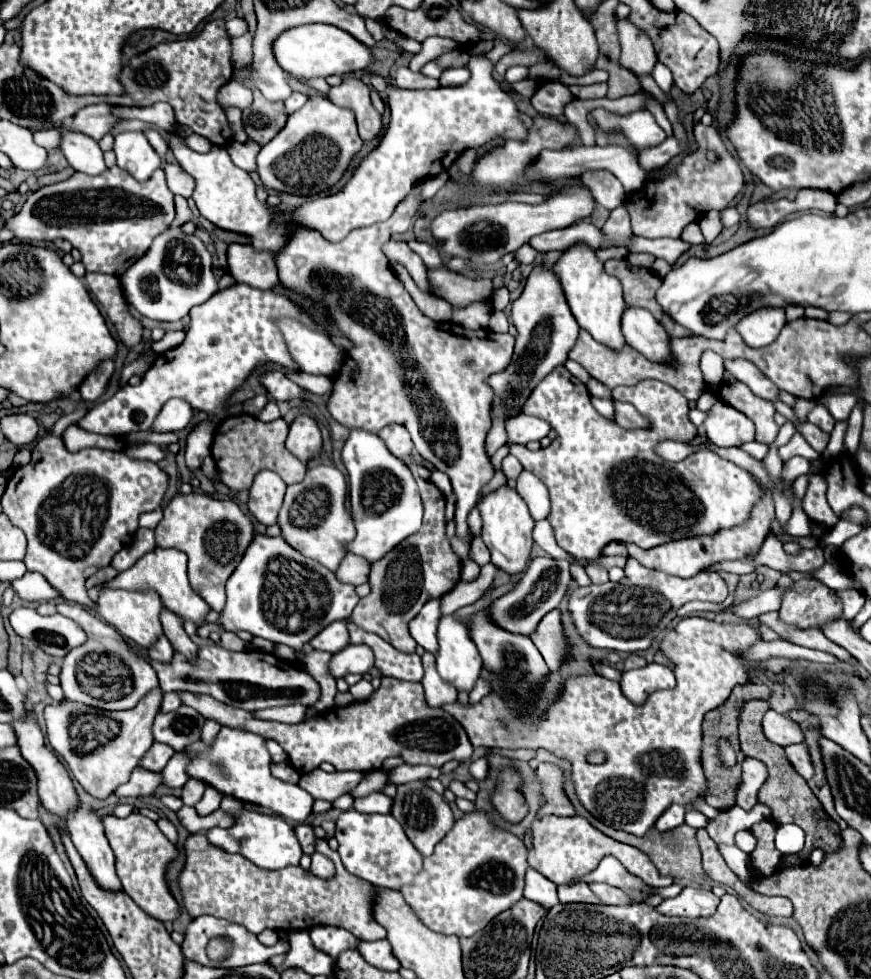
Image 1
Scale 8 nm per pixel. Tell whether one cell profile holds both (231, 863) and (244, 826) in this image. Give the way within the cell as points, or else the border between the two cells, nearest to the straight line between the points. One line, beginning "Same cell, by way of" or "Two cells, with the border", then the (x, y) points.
Two cells, with the border (205, 833), (209, 844), (217, 846), (217, 848), (228, 853), (241, 854), (241, 856), (250, 860), (259, 868), (280, 870), (287, 866), (299, 865)

